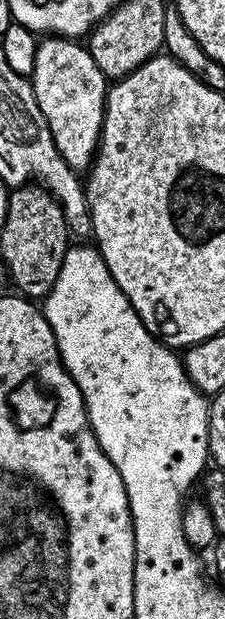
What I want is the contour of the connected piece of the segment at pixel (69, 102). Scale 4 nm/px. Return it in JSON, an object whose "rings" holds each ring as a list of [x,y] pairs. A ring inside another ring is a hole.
{"rings":[[[45,36],[37,43],[31,85],[35,100],[39,104],[39,112],[43,112],[47,128],[51,128],[51,140],[55,140],[59,156],[63,156],[63,160],[72,170],[88,171],[95,161],[97,144],[101,140],[101,125],[105,119],[107,80],[103,72],[99,72],[99,64],[95,64],[88,49],[80,41],[60,36]]]}

